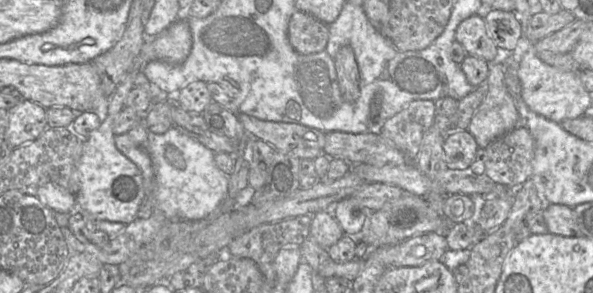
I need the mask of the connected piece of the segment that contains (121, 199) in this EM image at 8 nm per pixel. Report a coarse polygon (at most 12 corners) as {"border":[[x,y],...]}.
{"border":[[130,71],[92,111],[101,121],[76,163],[76,207],[125,225],[144,198],[138,167],[114,144]]}

